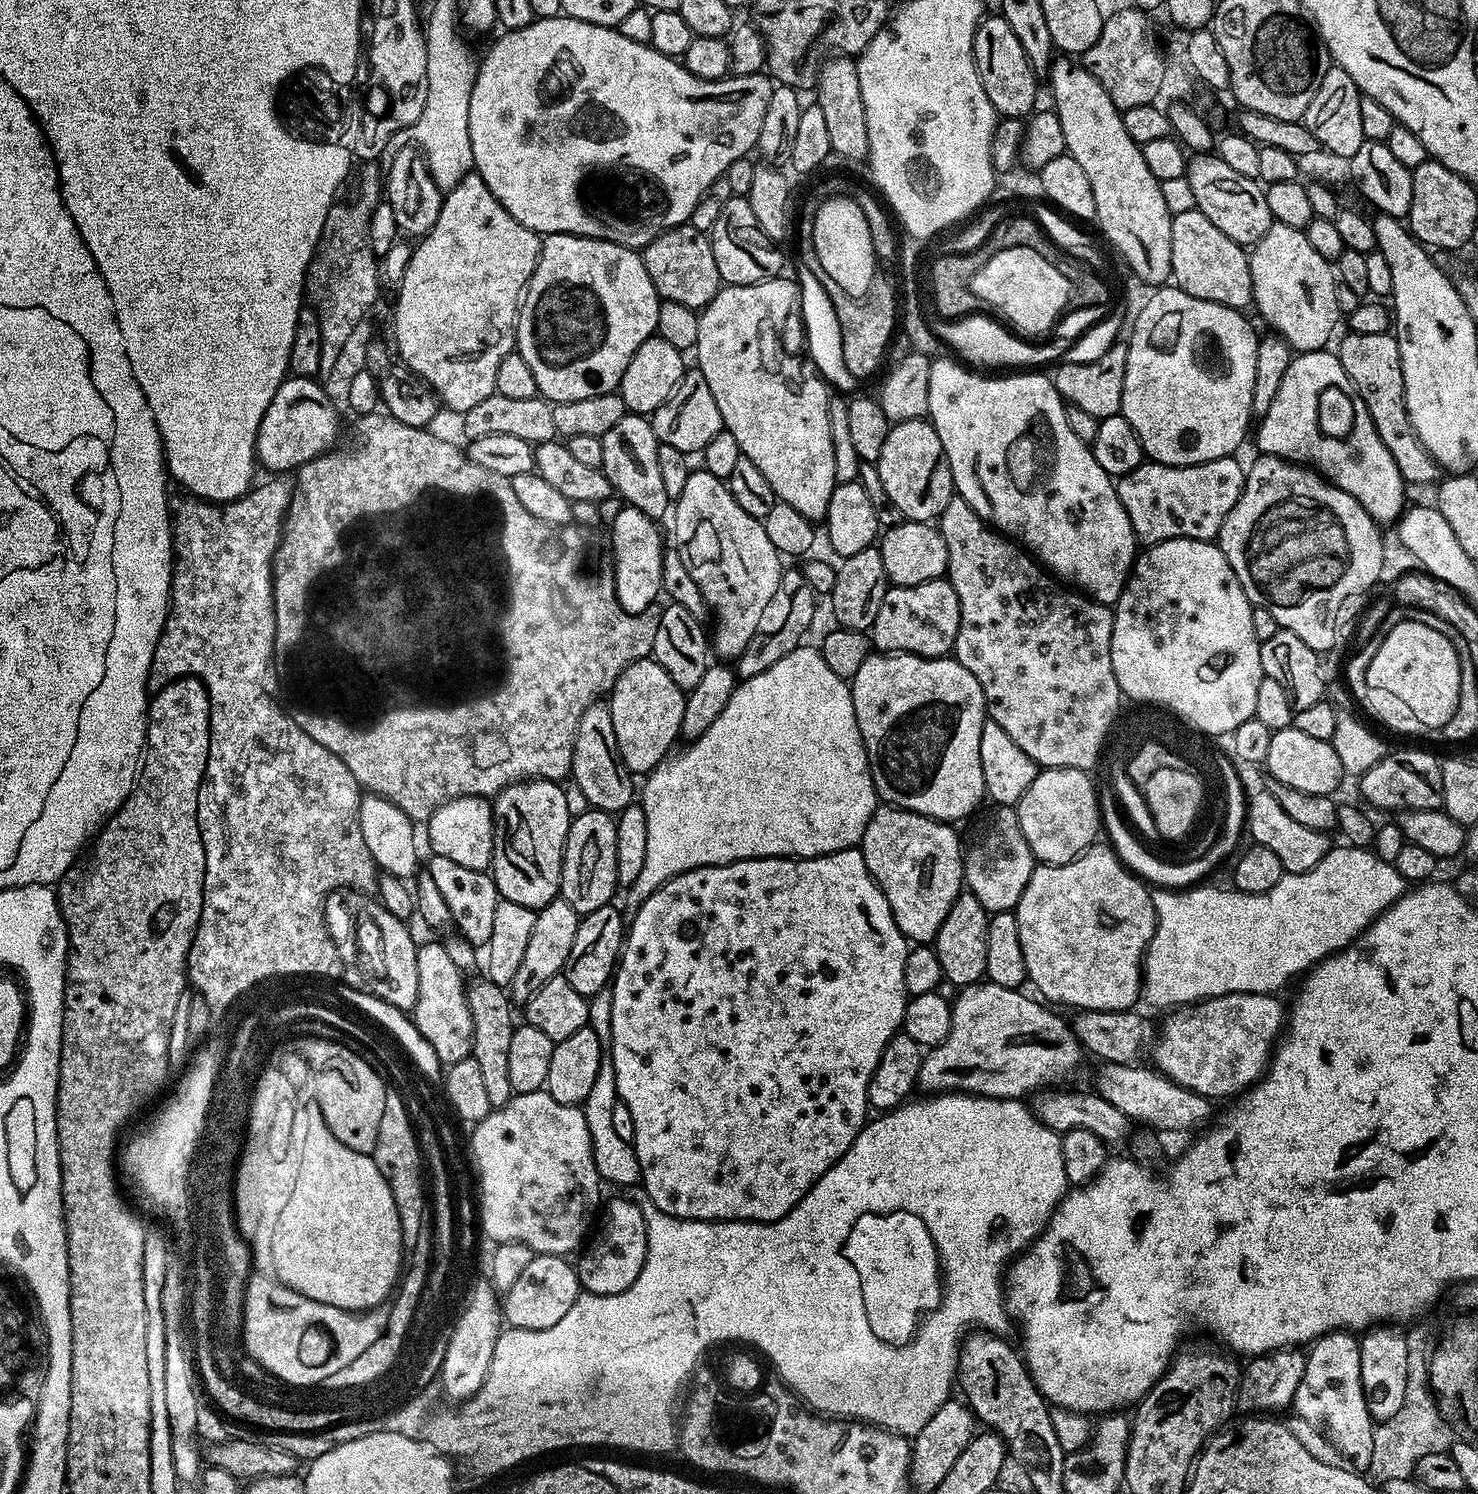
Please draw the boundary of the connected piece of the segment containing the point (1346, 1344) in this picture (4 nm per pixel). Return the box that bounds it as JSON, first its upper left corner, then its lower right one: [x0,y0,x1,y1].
[1290,1330,1374,1473]

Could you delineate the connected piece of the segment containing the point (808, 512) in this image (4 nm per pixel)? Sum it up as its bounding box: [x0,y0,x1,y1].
[694,279,837,522]

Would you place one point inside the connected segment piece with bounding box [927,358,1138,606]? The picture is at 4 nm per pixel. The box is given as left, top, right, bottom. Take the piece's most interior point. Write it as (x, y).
(1014, 458)

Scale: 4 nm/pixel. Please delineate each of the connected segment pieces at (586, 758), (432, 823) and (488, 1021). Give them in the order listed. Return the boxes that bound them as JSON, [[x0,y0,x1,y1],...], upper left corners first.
[[571,717,635,814],[426,796,496,872],[466,978,514,1109]]

